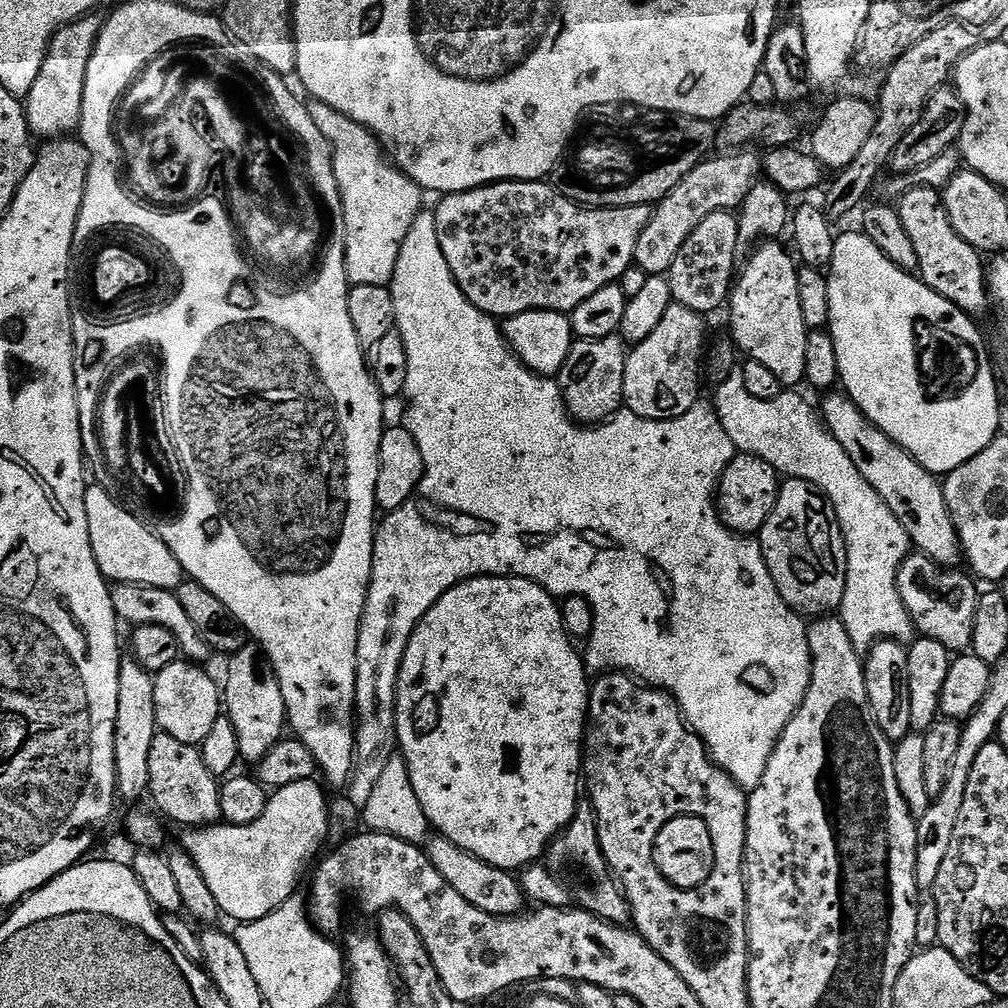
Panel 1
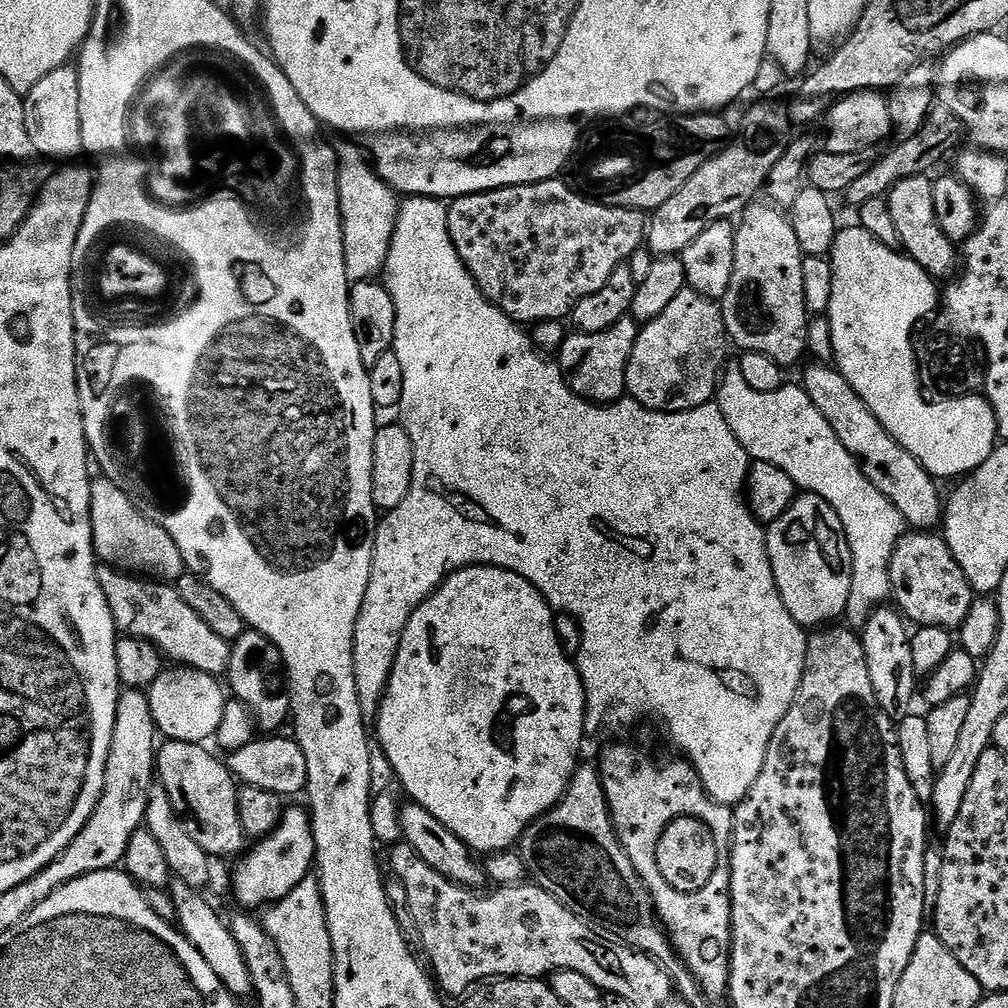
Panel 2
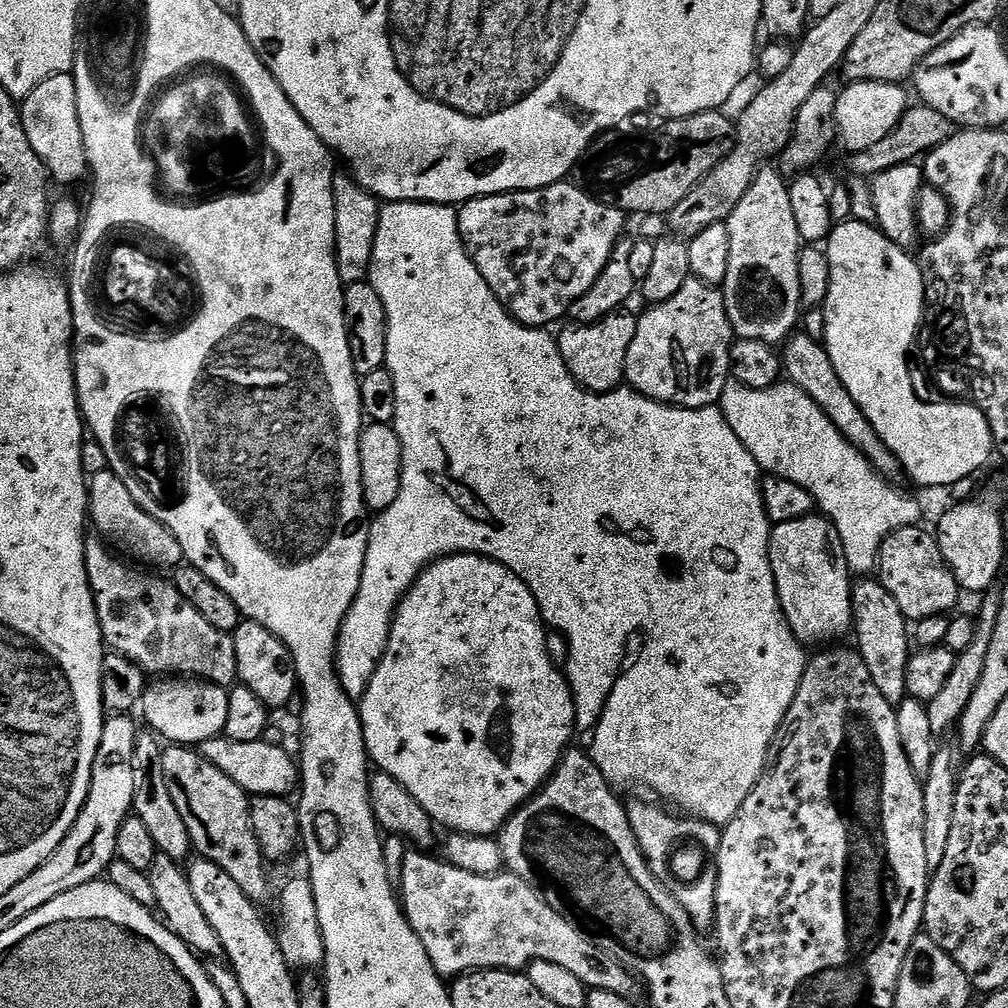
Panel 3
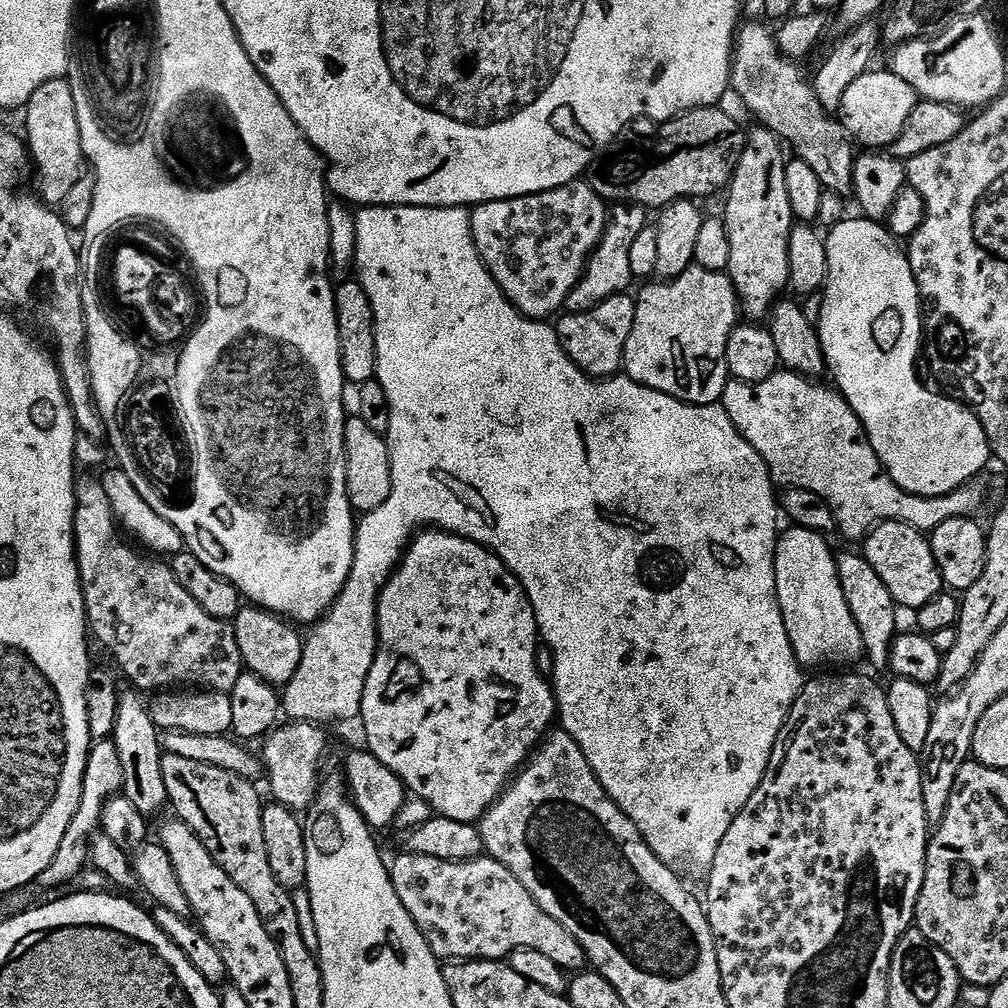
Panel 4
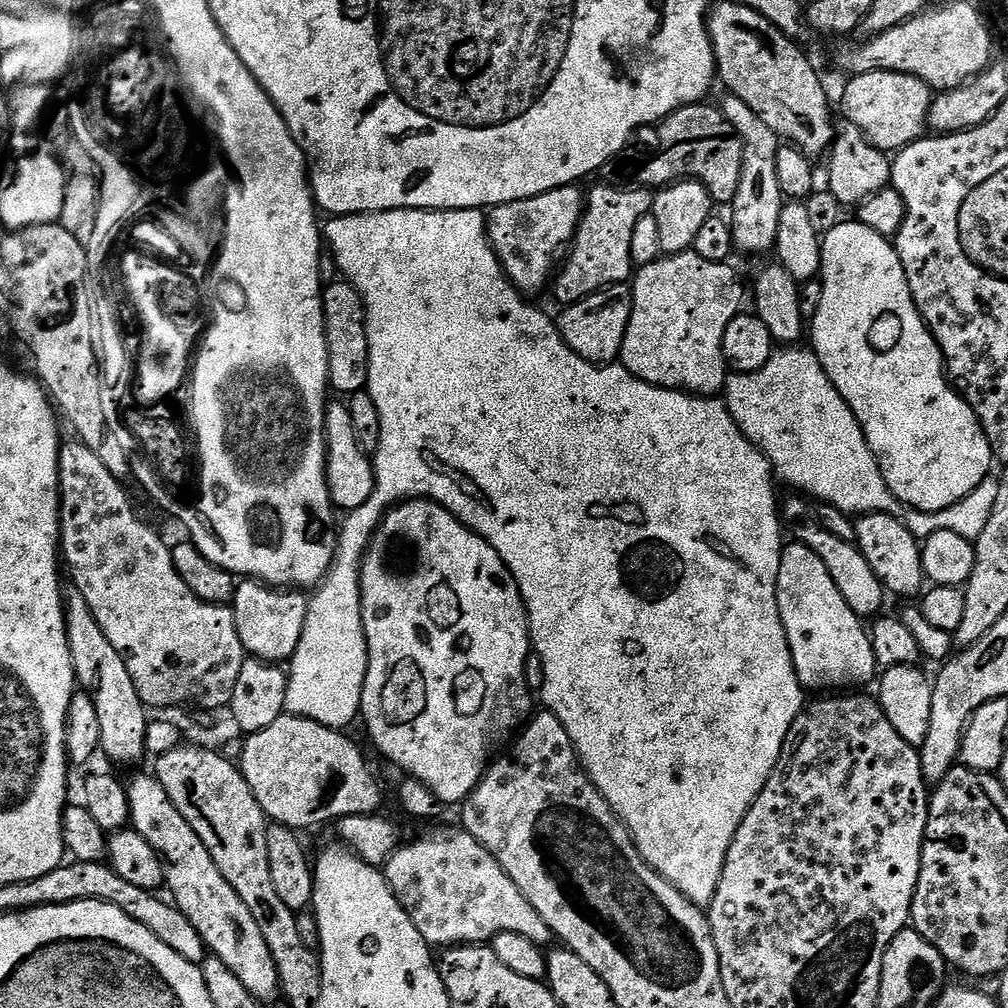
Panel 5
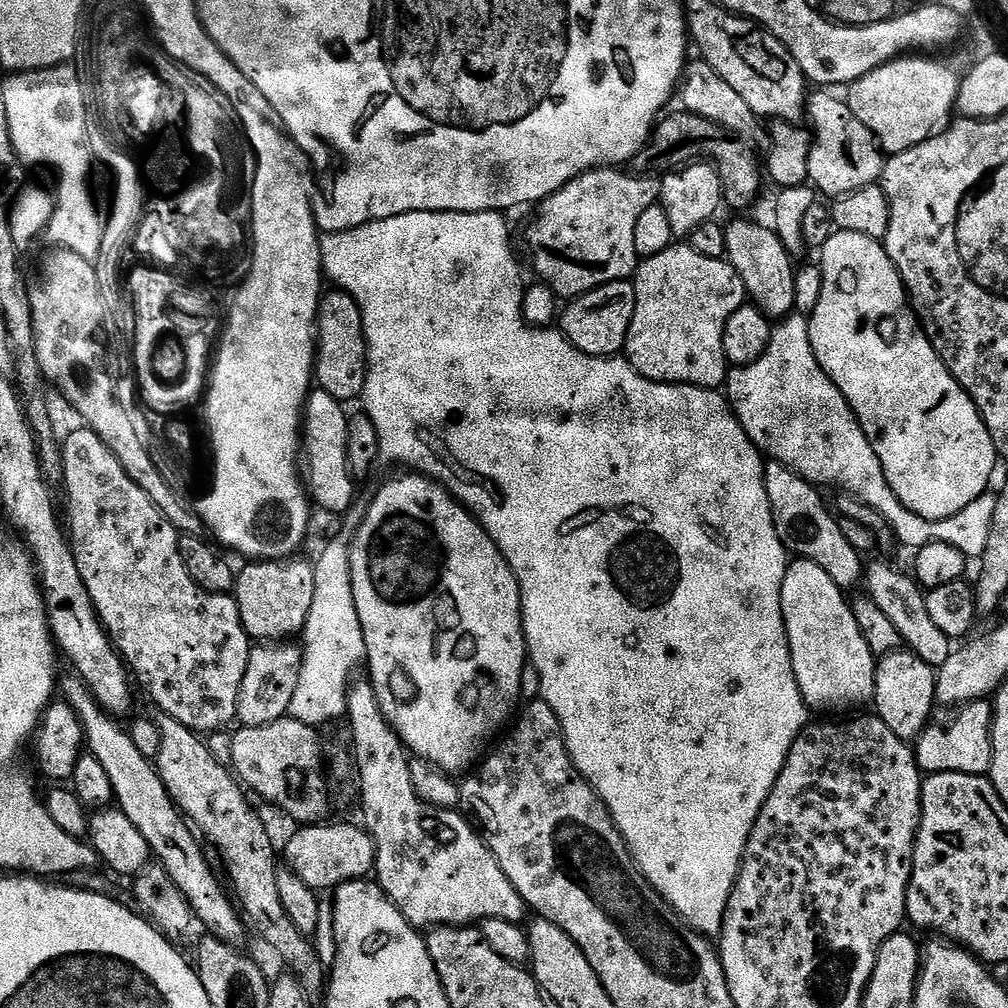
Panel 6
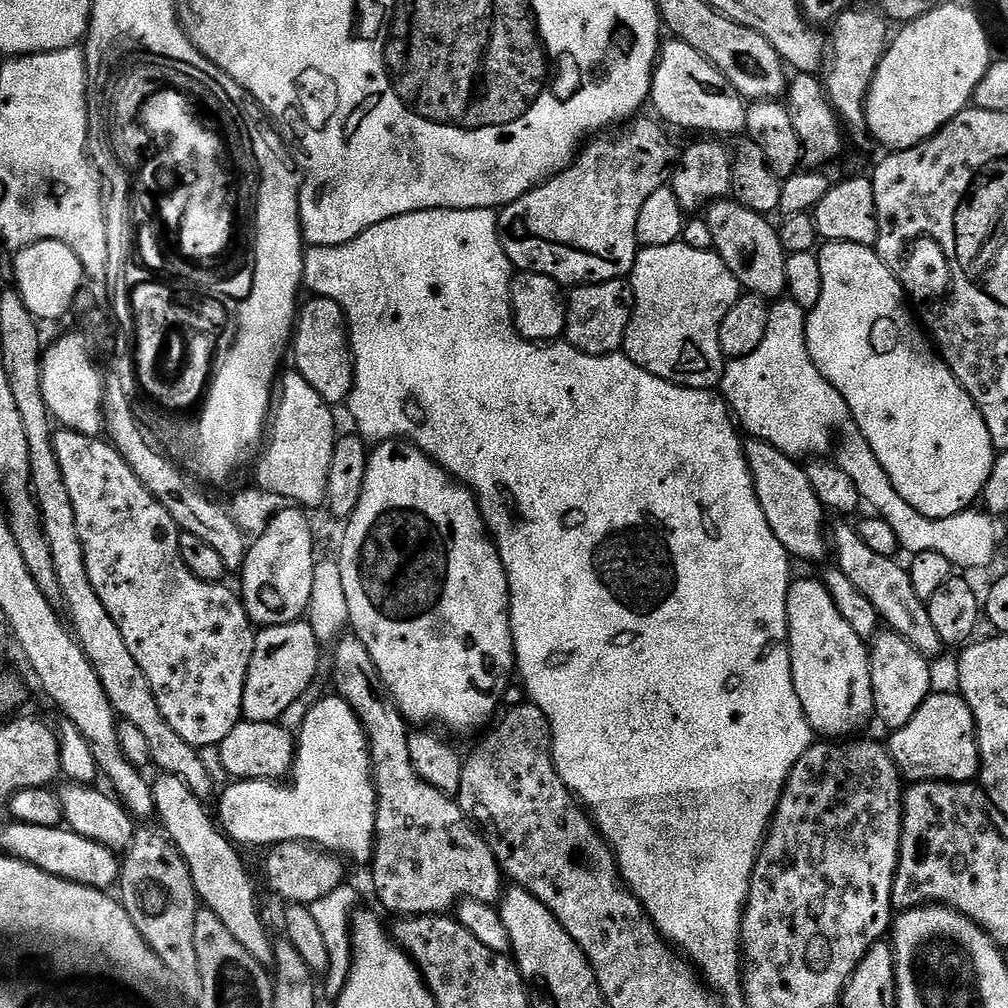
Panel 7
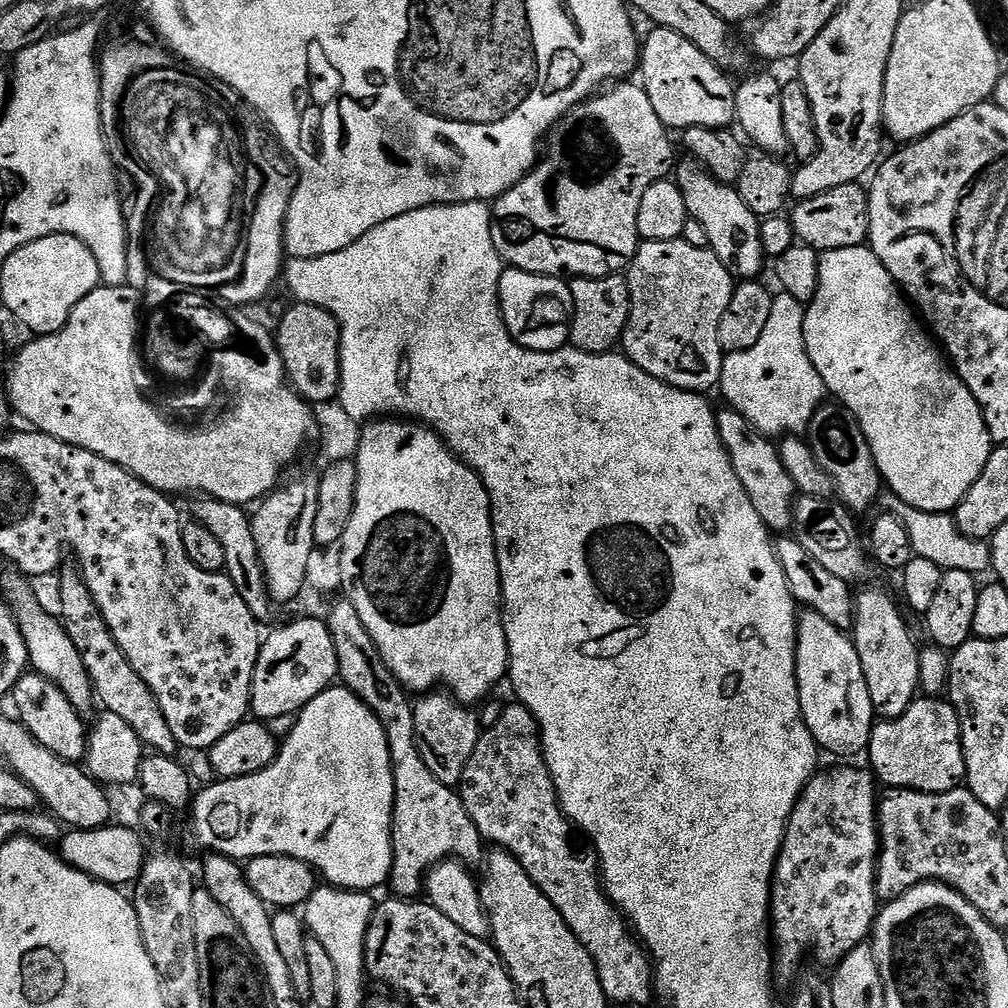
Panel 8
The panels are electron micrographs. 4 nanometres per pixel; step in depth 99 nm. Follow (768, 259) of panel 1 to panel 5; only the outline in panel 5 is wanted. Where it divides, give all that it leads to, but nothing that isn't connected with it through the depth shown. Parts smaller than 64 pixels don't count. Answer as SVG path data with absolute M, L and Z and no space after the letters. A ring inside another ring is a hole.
M725 95L722 111L725 118L734 126L734 130L744 143L744 169L742 182L738 184L738 194L730 205L730 223L732 237L736 243L735 251L749 252L752 256L760 256L763 252L771 253L776 247L778 238L778 220L782 218L782 210L786 197L782 194L782 186L778 186L778 150L782 146L779 136L742 102L742 98Z

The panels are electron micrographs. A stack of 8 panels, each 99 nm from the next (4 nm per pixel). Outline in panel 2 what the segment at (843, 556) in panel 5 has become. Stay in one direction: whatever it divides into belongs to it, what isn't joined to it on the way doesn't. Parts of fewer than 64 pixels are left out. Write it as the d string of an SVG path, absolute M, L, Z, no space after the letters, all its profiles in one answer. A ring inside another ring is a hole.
M892 606L877 607L865 620L868 621L864 624L862 639L866 654L866 670L870 670L870 686L874 686L880 709L893 722L899 722L913 711L912 695L915 692L917 695L918 692L914 654L910 654L912 645L910 628L905 617Z

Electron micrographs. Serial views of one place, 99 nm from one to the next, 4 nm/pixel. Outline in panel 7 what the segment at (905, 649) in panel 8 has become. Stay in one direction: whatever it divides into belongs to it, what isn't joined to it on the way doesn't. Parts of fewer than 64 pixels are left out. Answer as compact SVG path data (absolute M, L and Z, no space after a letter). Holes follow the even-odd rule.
M884 630L871 641L868 653L868 665L870 666L870 678L872 679L872 693L874 694L874 716L877 721L895 730L906 726L910 718L914 718L918 706L933 691L932 668L929 661L906 638L902 638L897 632Z

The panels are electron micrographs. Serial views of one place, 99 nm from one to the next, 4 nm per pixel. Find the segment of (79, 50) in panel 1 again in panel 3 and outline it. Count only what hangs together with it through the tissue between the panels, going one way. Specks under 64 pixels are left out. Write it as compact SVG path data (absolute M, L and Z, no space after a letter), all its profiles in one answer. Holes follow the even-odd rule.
M72 75L51 76L46 78L19 105L20 121L34 146L34 154L42 158L49 177L60 184L76 184L83 176L89 175L86 146L83 134L86 131L78 118L80 93L76 89L76 80Z

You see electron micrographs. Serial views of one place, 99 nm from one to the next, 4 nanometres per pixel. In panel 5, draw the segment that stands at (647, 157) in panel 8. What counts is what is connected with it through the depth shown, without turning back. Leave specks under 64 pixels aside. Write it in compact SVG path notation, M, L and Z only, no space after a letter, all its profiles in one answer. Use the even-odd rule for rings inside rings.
M604 184L592 193L587 193L580 229L576 231L576 238L570 245L562 267L554 276L556 300L560 306L577 304L588 296L601 292L603 288L610 288L614 284L628 284L633 279L634 265L630 254L630 241L638 218L649 215L652 211L653 193L639 186L631 187L611 188L610 185Z

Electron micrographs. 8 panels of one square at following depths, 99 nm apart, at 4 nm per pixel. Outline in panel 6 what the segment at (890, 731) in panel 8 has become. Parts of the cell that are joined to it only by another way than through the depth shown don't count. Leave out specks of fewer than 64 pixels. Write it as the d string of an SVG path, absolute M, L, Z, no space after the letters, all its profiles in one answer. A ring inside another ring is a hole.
M987 699L972 700L968 704L961 704L955 709L953 718L949 724L929 723L928 727L916 737L914 751L916 754L916 765L920 767L921 773L931 774L933 772L957 772L958 774L985 775L990 766L992 757L992 705Z

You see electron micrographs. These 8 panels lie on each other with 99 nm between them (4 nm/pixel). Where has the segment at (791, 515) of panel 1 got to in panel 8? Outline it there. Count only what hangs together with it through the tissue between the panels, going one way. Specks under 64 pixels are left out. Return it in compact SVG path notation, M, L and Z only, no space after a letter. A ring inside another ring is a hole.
M807 610L796 621L796 681L802 718L816 740L817 749L836 756L856 756L865 751L877 719L870 702L870 686L862 674L862 662L853 637L830 626L826 618Z

